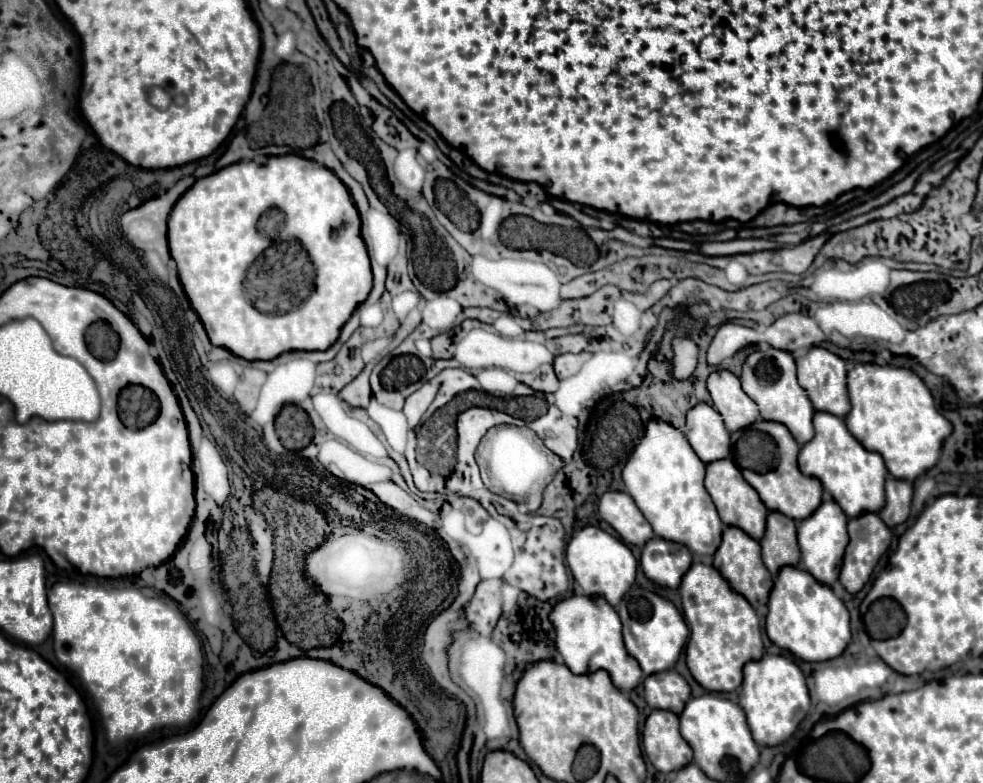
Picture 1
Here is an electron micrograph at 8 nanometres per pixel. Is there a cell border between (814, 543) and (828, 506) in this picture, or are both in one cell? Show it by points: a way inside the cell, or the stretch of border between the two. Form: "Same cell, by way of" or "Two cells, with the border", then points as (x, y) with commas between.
Same cell, by way of (823, 542)

